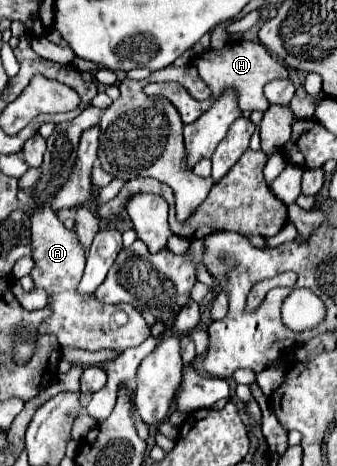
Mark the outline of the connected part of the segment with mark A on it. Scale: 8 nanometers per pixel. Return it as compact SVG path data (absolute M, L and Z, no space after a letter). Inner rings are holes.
M20 189L18 201L22 203L24 209L28 209L34 215L32 225L30 225L34 269L30 271L30 277L34 279L36 289L42 289L48 293L48 307L52 309L52 313L44 321L46 333L56 335L62 347L78 347L78 349L88 349L88 351L98 351L98 349L124 351L124 349L138 347L140 343L144 343L146 337L150 335L150 327L146 325L144 317L138 313L136 307L128 303L104 305L104 303L98 303L94 297L82 299L82 295L78 295L76 287L84 273L86 251L78 243L76 233L66 229L50 207L32 209L30 189L28 191Z

